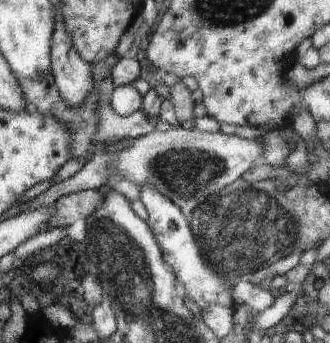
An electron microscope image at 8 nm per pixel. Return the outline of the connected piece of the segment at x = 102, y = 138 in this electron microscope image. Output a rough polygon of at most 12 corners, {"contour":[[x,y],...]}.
{"contour":[[112,72],[98,89],[92,145],[118,147],[156,130],[159,119],[110,107]]}

